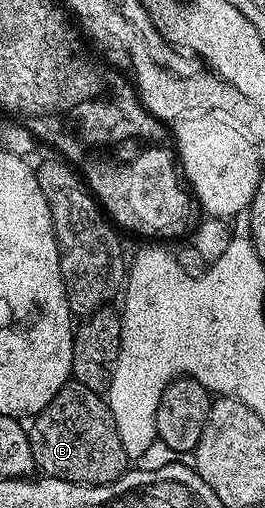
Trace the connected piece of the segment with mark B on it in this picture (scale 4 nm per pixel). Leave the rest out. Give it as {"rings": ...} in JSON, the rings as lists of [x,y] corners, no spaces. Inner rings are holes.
{"rings":[[[74,378],[69,379],[62,390],[54,394],[54,398],[50,398],[48,405],[37,416],[31,417],[27,433],[36,468],[43,475],[59,480],[75,484],[109,484],[123,476],[130,464],[126,450],[122,450],[122,441],[118,439],[118,426],[114,426],[107,399],[101,393],[82,386]]]}

